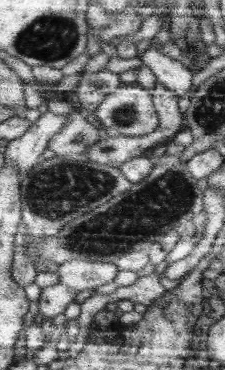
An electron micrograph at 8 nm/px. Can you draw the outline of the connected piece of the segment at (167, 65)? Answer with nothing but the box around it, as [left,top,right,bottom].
[140,46,194,97]

